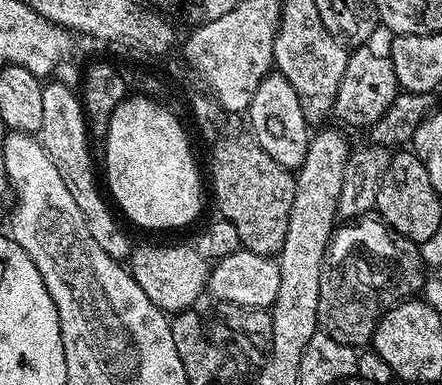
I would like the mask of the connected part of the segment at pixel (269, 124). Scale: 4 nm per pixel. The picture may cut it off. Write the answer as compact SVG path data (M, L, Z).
M270 72L258 84L258 92L254 92L254 100L250 100L246 111L248 122L252 125L251 137L266 152L266 156L278 160L290 171L300 169L302 160L306 160L306 152L310 141L310 123L302 116L302 104L298 104L298 96L294 88L290 88L290 80L286 80L279 72Z

